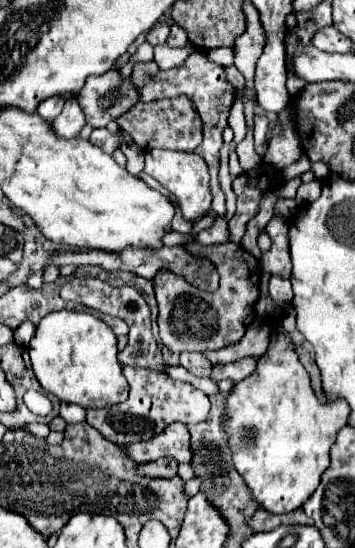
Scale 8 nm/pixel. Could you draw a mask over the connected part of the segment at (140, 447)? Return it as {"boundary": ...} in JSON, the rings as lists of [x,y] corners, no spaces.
{"boundary":[[[172,423],[164,433],[158,433],[148,441],[128,445],[126,453],[138,463],[148,463],[158,457],[174,457],[178,463],[192,463],[188,427],[184,423]]]}

